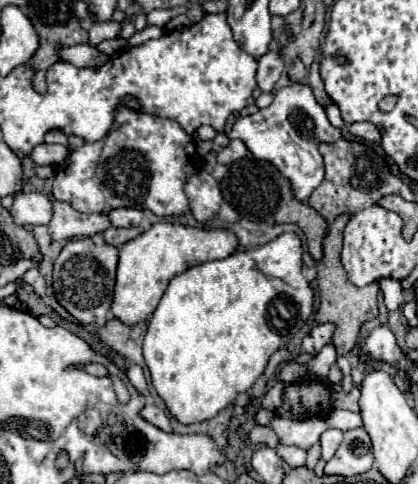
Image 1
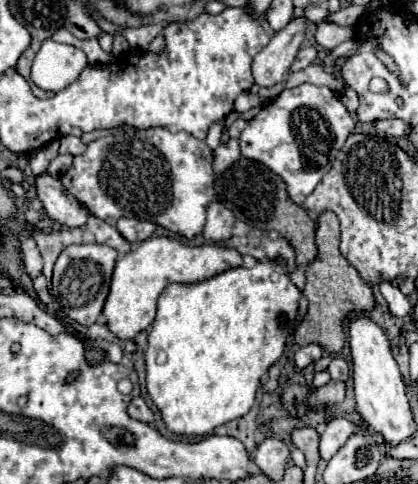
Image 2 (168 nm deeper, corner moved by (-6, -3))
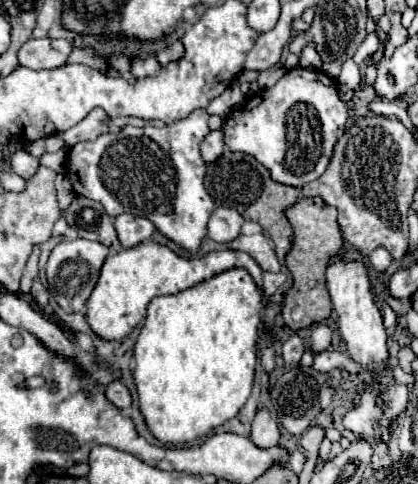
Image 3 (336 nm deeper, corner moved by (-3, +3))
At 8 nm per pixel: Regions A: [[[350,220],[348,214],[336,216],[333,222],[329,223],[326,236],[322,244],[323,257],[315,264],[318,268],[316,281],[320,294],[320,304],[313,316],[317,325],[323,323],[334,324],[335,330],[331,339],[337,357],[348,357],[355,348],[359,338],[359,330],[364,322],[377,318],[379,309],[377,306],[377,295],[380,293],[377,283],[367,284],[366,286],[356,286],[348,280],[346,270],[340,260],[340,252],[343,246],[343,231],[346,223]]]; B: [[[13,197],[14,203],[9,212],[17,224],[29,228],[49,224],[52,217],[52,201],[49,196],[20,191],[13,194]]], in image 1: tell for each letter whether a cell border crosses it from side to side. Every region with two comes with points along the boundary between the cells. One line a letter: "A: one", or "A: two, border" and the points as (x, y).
A: one
B: one

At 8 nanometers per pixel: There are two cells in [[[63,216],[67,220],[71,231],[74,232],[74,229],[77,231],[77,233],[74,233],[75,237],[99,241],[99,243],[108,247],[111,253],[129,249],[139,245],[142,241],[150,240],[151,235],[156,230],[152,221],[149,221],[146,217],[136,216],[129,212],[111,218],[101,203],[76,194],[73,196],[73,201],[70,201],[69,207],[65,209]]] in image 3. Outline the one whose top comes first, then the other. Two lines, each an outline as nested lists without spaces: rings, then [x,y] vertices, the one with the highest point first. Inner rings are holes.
[[[82,195],[73,196],[69,207],[65,209],[63,216],[67,220],[75,237],[99,243],[108,247],[111,253],[121,250],[119,238],[114,227],[114,218],[106,213],[103,205],[98,201]]]
[[[124,213],[114,218],[114,227],[119,238],[121,250],[139,245],[142,241],[150,240],[156,227],[146,217],[134,213]]]

